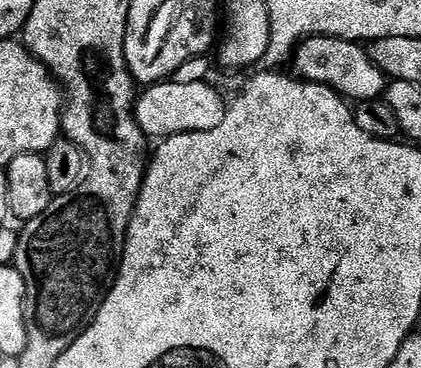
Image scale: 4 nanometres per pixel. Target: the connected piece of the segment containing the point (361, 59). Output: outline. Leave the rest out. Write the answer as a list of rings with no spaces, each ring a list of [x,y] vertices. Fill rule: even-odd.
[[[306,37],[294,50],[294,62],[296,61],[295,72],[305,81],[313,81],[319,85],[330,87],[341,97],[349,102],[372,101],[375,97],[383,98],[386,93],[386,78],[384,72],[372,62],[372,57],[367,48],[358,48],[355,41],[344,41],[341,37]]]

